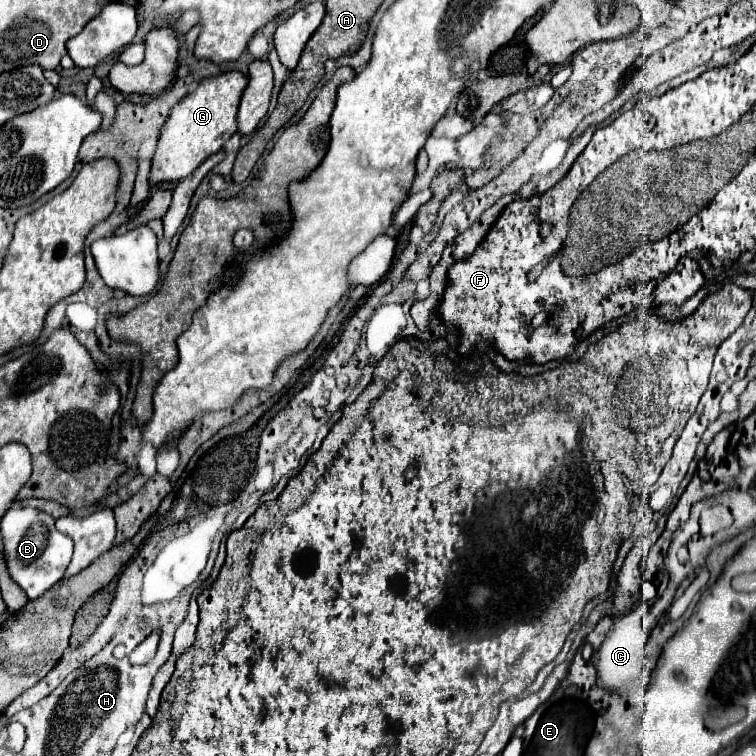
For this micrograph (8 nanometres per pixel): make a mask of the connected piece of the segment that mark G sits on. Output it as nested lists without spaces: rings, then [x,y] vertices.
[[[224,72],[214,78],[200,80],[198,88],[184,96],[166,120],[156,154],[152,158],[150,184],[156,182],[178,182],[190,176],[208,156],[216,154],[222,144],[236,132],[236,114],[242,92],[248,86],[248,78],[242,72]]]

